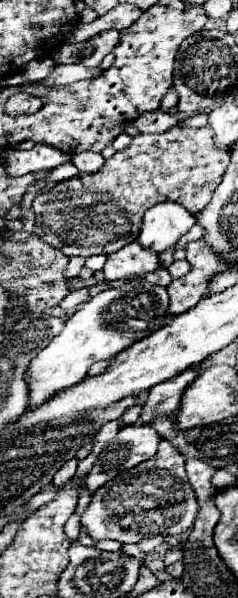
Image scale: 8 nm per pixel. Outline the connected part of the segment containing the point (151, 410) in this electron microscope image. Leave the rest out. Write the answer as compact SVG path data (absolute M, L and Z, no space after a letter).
M185 369L181 375L159 383L157 387L153 387L147 395L147 401L143 403L143 411L141 411L141 423L143 425L151 425L157 417L161 415L171 415L177 409L177 403L181 399L181 391L197 377L197 373L193 373L193 369Z

